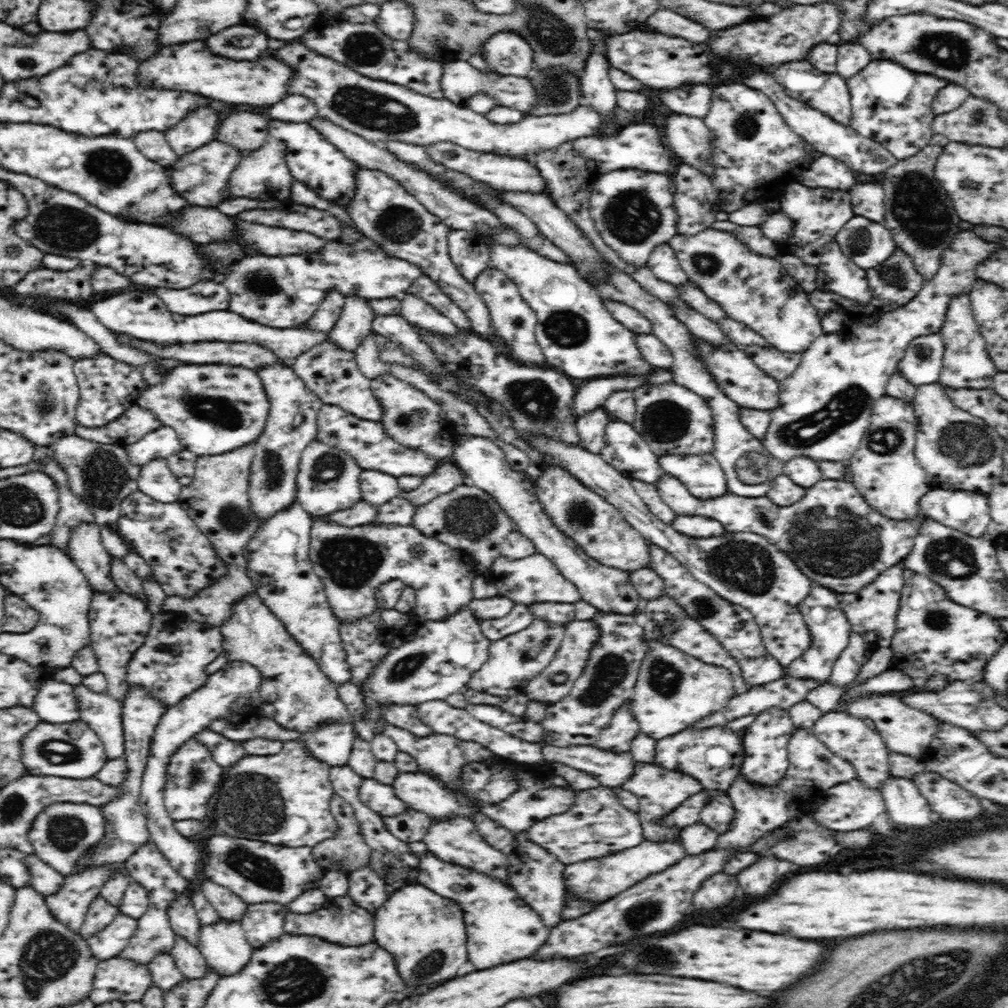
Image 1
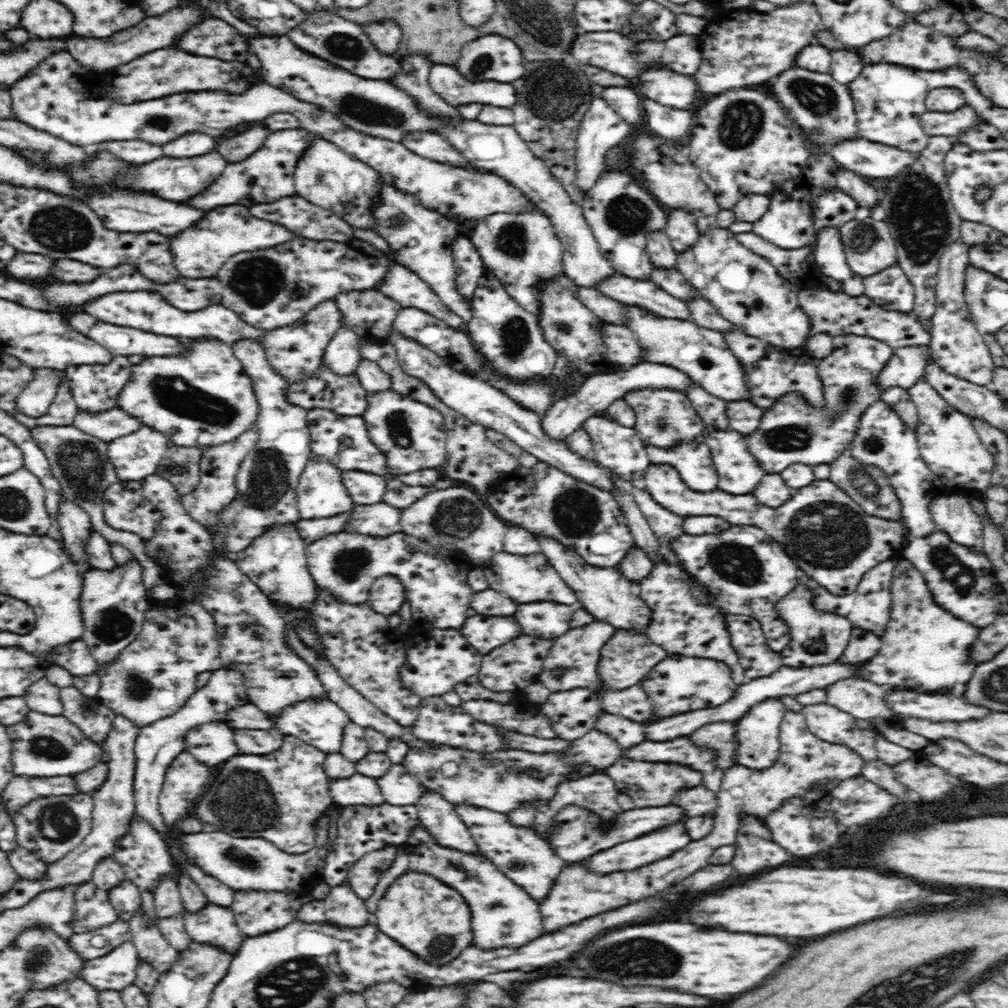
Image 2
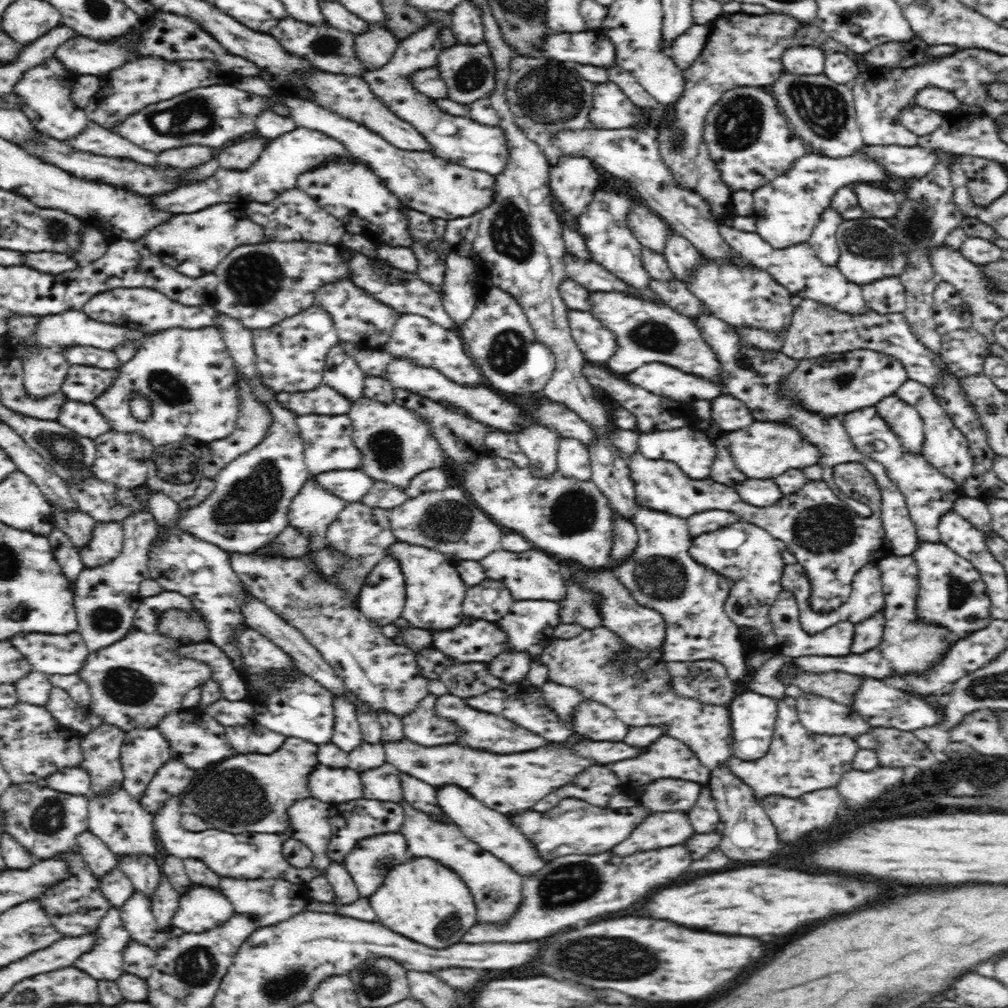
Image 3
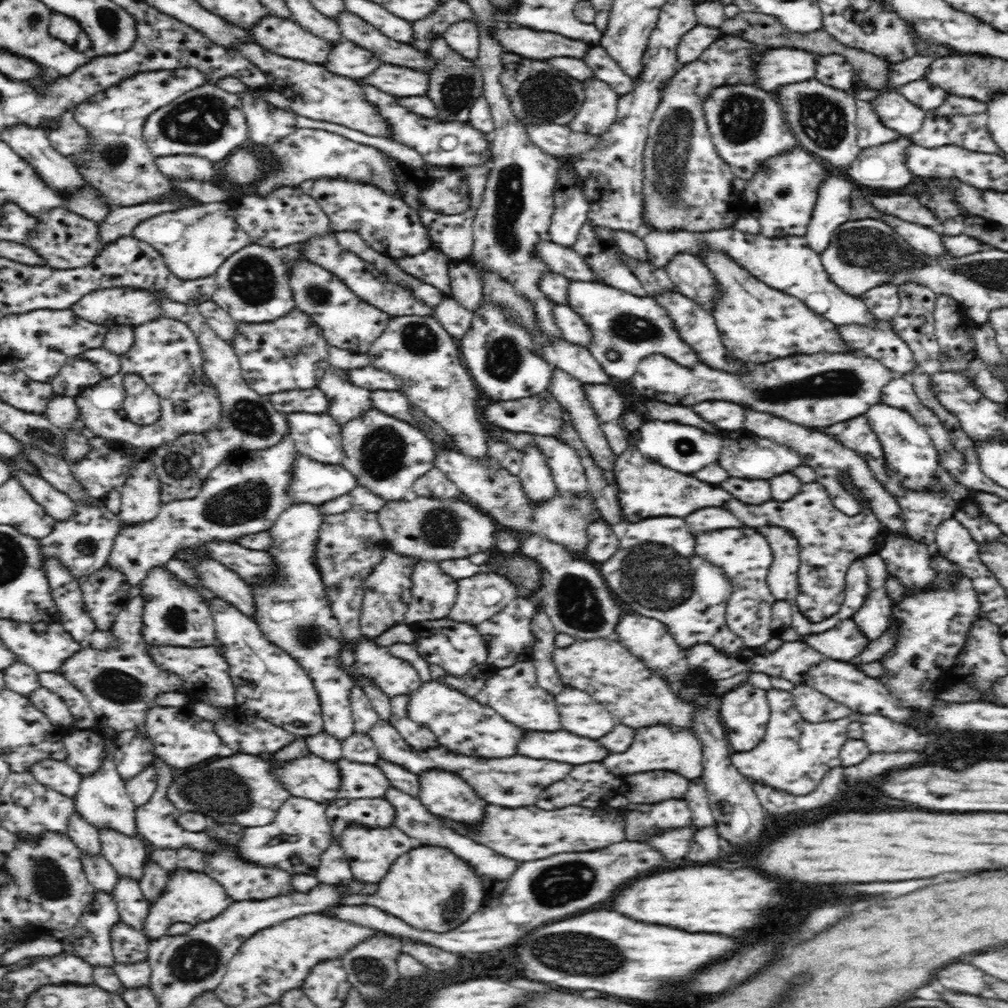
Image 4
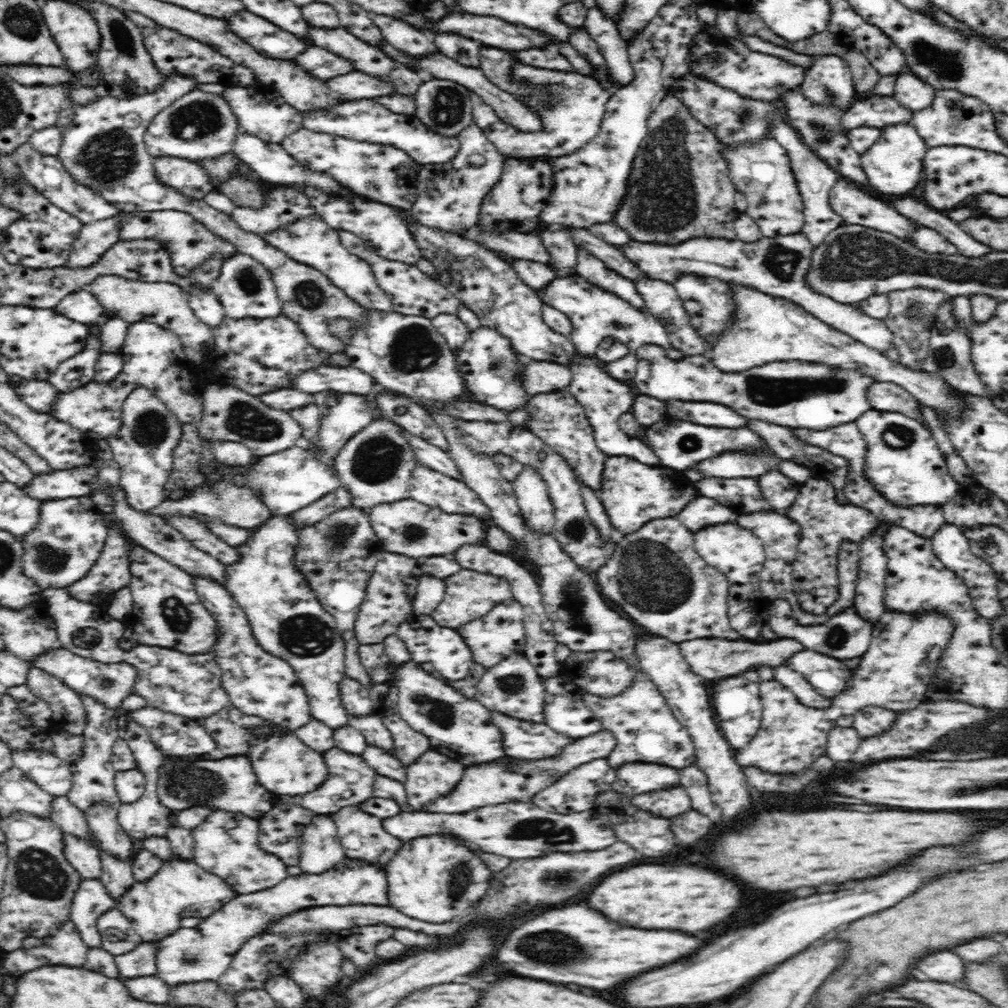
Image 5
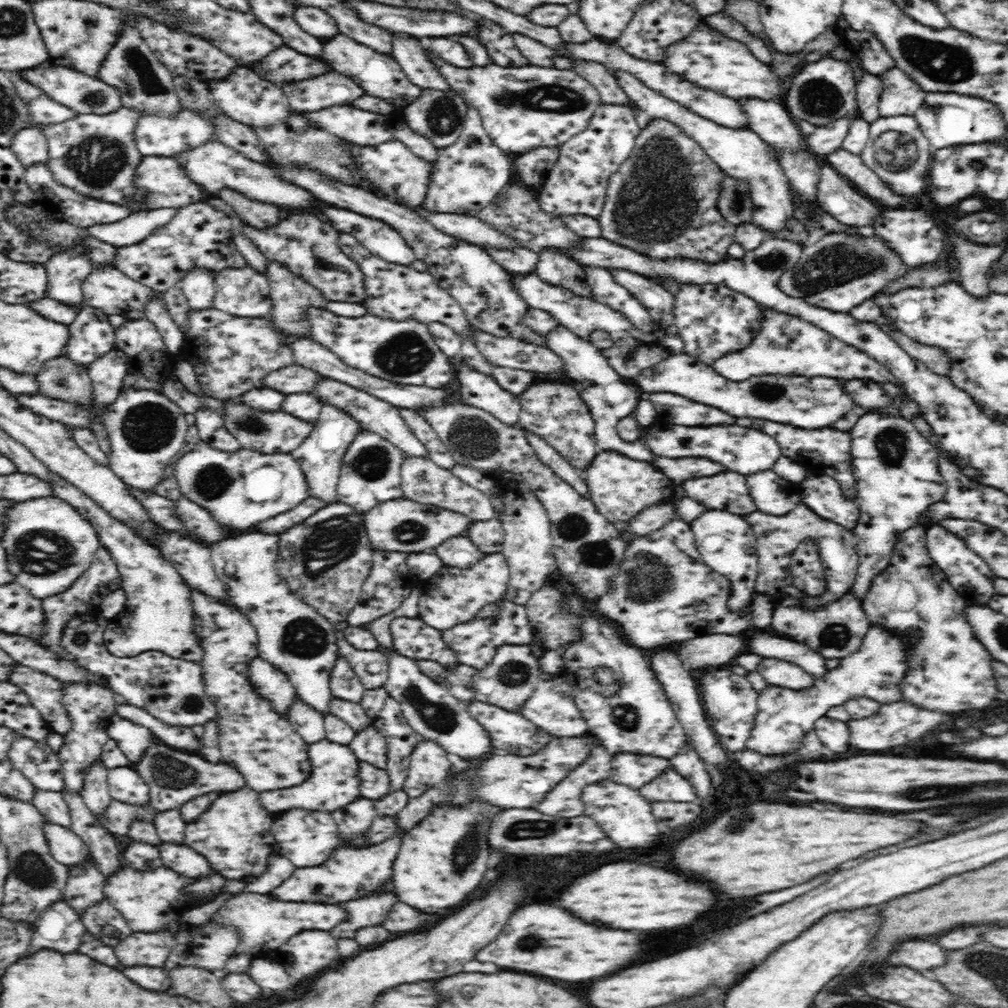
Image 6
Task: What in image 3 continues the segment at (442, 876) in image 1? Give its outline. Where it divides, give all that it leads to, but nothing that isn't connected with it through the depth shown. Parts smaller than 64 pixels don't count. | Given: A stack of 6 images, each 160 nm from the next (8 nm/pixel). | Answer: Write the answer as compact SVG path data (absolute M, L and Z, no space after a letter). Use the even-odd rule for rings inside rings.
M406 801L399 805L404 809L406 816L399 832L404 835L408 842L408 850L414 858L434 858L442 862L444 866L452 868L456 874L462 876L470 892L474 894L476 906L478 906L478 920L480 922L504 922L508 920L510 914L514 914L520 906L520 896L522 890L522 876L514 872L506 862L498 860L490 852L482 852L478 844L468 840L456 824L446 824L440 817L436 818L428 813L423 813L412 808Z

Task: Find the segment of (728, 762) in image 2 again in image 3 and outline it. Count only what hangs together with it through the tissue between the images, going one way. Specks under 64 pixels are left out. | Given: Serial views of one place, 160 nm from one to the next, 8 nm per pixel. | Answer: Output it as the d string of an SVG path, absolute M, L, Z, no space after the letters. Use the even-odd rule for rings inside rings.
M604 626L584 629L582 634L568 640L559 638L546 645L537 658L548 666L548 680L578 689L586 698L606 705L629 727L663 726L667 735L690 747L700 762L712 770L726 764L733 756L731 750L731 718L725 705L704 704L696 699L676 694L670 686L667 663L657 656L644 657L626 671L615 666L612 658L624 652L628 645Z

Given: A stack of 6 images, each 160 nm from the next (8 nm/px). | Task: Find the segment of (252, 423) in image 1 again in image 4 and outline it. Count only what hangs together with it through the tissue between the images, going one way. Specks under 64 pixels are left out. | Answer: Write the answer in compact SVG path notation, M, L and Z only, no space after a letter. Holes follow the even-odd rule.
M168 318L154 320L150 324L140 324L134 328L134 346L121 354L121 370L115 375L103 377L93 387L85 388L73 396L82 417L86 432L109 439L119 446L132 445L146 450L169 444L180 434L187 432L200 434L217 427L222 416L222 407L217 388L203 371L203 356L188 325ZM135 374L145 377L162 403L161 422L142 426L130 422L123 409L126 391L123 378Z

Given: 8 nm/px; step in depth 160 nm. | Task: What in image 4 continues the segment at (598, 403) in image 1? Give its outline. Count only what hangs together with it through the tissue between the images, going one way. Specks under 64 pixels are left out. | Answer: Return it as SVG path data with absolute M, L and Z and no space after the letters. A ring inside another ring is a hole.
M854 352L787 356L757 364L748 374L740 376L708 368L706 364L684 368L672 360L666 360L662 354L642 359L637 368L632 378L634 388L658 402L692 406L704 400L730 400L734 404L742 404L744 408L766 412L794 424L821 429L865 414L873 404L881 402L882 388L900 376L875 358ZM528 446L524 452L522 466L517 474L525 492L531 502L547 502L557 494L550 467L546 464L546 457L537 446Z

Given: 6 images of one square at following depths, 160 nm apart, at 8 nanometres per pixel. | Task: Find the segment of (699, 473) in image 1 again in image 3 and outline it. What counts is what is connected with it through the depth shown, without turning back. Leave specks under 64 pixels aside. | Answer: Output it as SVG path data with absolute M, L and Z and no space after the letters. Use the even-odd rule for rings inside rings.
M690 428L640 432L637 450L649 459L676 462L690 478L708 478L716 456L716 448L706 434Z

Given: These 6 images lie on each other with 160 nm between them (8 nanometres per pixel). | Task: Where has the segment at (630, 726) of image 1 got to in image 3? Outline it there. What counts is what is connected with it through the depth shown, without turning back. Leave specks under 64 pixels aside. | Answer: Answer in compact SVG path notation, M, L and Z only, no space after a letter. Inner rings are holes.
M406 737L393 743L380 743L386 755L386 763L393 764L400 773L422 780L430 786L454 784L466 788L467 794L470 792L476 800L482 800L488 808L500 814L520 814L530 810L554 788L568 784L568 780L572 780L578 772L594 764L592 760L582 760L574 756L566 748L566 744L554 744L548 748L502 756L466 748L458 743L425 747Z

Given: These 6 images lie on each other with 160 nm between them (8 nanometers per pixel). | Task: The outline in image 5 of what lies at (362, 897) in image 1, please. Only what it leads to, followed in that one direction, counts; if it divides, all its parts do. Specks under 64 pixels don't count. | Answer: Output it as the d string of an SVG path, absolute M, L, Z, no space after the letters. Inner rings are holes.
M358 805L341 808L330 817L336 823L336 826L338 826L337 833L340 834L338 838L348 858L366 860L366 862L372 862L372 864L386 866L390 862L390 858L403 845L404 840L400 840L389 832L386 832L378 817L362 811Z

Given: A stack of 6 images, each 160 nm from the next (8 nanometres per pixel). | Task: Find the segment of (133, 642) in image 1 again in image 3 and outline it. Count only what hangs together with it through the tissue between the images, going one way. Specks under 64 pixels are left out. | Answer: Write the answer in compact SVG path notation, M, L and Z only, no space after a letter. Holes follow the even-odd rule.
M140 509L133 515L127 516L123 522L124 530L124 548L118 558L114 558L105 566L95 568L84 568L75 580L74 590L74 608L78 617L78 633L82 635L86 646L90 652L100 651L101 648L109 647L117 640L120 640L133 626L133 616L136 606L140 602L139 586L143 580L150 578L150 569L148 568L149 552L152 544L158 535L158 526L154 515L149 509Z

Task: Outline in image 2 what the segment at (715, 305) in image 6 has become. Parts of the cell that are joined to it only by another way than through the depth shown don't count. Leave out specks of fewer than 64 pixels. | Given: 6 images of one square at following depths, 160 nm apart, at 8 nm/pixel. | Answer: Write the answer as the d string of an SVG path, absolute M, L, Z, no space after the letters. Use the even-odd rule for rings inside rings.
M685 210L668 211L668 220L663 231L670 237L674 252L682 254L686 248L692 248L700 236L694 217Z

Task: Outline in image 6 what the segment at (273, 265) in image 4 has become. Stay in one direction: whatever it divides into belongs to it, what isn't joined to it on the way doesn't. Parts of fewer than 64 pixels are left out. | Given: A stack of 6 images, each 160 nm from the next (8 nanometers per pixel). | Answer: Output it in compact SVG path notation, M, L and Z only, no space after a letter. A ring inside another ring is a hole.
M250 265L228 267L215 273L213 307L232 316L270 317L272 301L266 275Z

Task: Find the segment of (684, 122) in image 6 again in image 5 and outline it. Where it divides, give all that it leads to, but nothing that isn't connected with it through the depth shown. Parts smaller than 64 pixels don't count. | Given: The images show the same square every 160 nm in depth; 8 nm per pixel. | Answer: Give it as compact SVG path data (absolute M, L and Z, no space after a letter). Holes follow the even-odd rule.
M595 6L588 9L583 26L598 42L598 48L608 64L610 75L621 87L631 84L635 73L628 57L627 42L623 40L616 24ZM766 137L757 143L740 143L737 147L728 147L723 145L725 159L729 163L730 181L734 184L737 191L742 192L747 198L747 209L745 213L751 216L760 227L764 237L774 238L778 234L784 236L801 232L804 224L804 215L802 213L803 203L798 189L798 183L790 166L790 159L785 150L776 142L776 140Z

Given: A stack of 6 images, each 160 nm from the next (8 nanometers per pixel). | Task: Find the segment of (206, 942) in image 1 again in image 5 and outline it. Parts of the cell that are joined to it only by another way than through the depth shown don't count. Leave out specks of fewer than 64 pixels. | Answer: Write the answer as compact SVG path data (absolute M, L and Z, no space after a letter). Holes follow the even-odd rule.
M168 860L150 880L135 880L132 886L115 900L115 908L120 909L128 917L134 930L144 941L156 943L174 934L180 928L182 919L194 916L204 919L232 898L234 892L222 878L206 872L204 868L198 868L198 864L194 862Z

